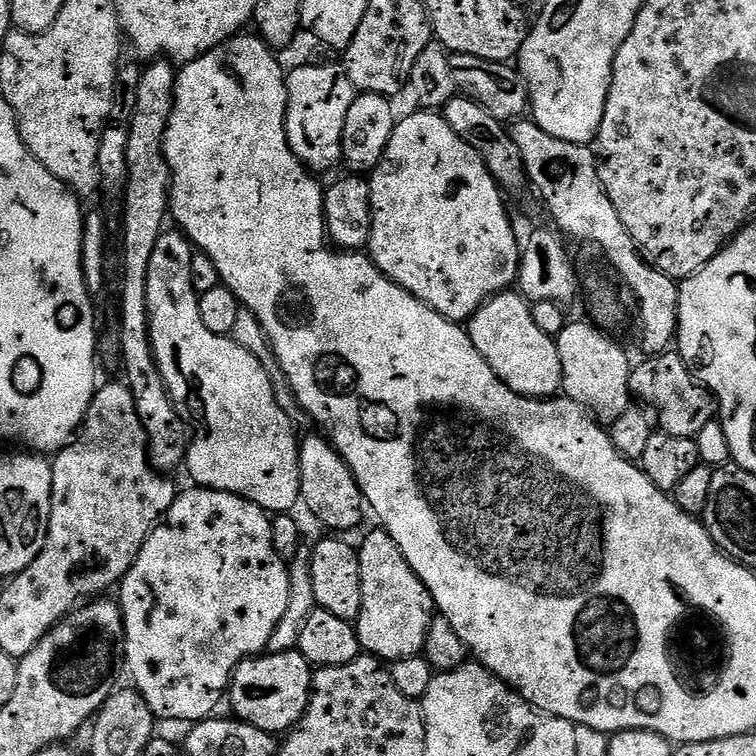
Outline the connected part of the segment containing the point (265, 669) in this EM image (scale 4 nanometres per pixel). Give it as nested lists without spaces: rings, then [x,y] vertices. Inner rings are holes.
[[[298,650],[291,652],[268,652],[242,661],[232,675],[230,700],[237,717],[246,723],[253,724],[260,730],[273,734],[284,734],[296,727],[304,719],[304,711],[308,709],[308,700],[312,696],[313,665]]]

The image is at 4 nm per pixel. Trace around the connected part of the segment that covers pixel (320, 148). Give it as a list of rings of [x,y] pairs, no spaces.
[[[343,63],[304,64],[287,73],[288,118],[286,128],[288,141],[296,156],[310,170],[322,173],[327,168],[335,168],[344,155],[344,131],[346,116],[356,100],[358,89],[348,77]]]

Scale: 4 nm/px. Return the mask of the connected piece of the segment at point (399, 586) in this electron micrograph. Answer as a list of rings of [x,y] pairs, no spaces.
[[[388,532],[370,533],[358,544],[358,551],[362,566],[362,610],[354,627],[361,649],[385,662],[421,655],[434,619],[432,595],[427,586],[414,574],[398,542]]]

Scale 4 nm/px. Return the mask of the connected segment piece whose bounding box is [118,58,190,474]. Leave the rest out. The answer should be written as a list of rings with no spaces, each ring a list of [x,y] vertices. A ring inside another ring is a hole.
[[[164,58],[151,61],[149,68],[145,67],[138,82],[138,102],[134,106],[134,114],[128,126],[130,142],[126,142],[126,162],[128,163],[128,183],[122,197],[124,204],[124,289],[120,292],[120,353],[122,355],[122,376],[127,386],[134,394],[138,412],[148,435],[148,452],[152,458],[153,467],[161,474],[172,474],[176,467],[185,463],[190,447],[190,432],[184,419],[178,414],[174,402],[168,393],[166,382],[162,378],[160,368],[156,365],[156,355],[152,352],[152,331],[148,325],[148,307],[146,306],[146,278],[150,258],[154,254],[154,246],[158,246],[158,238],[166,231],[170,220],[170,193],[172,191],[172,172],[168,169],[168,160],[164,157],[164,139],[166,126],[170,122],[170,114],[176,101],[175,63]]]

